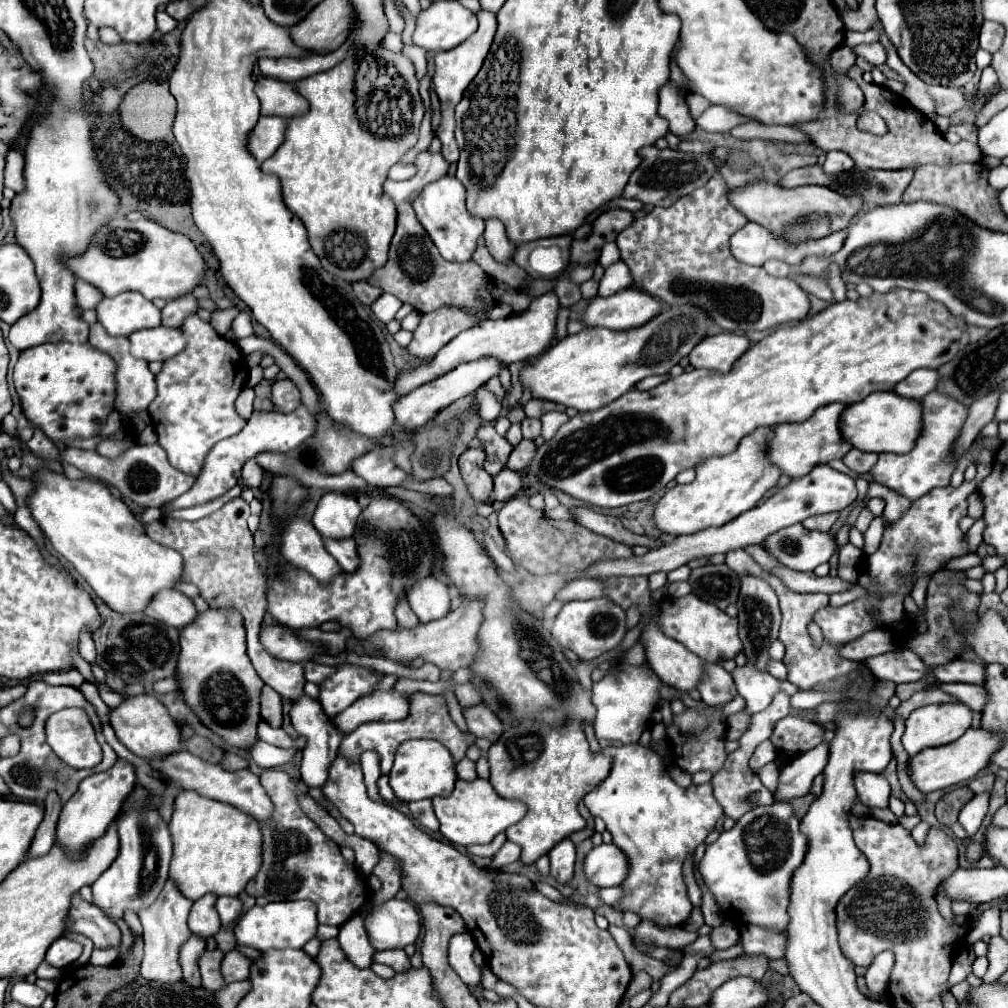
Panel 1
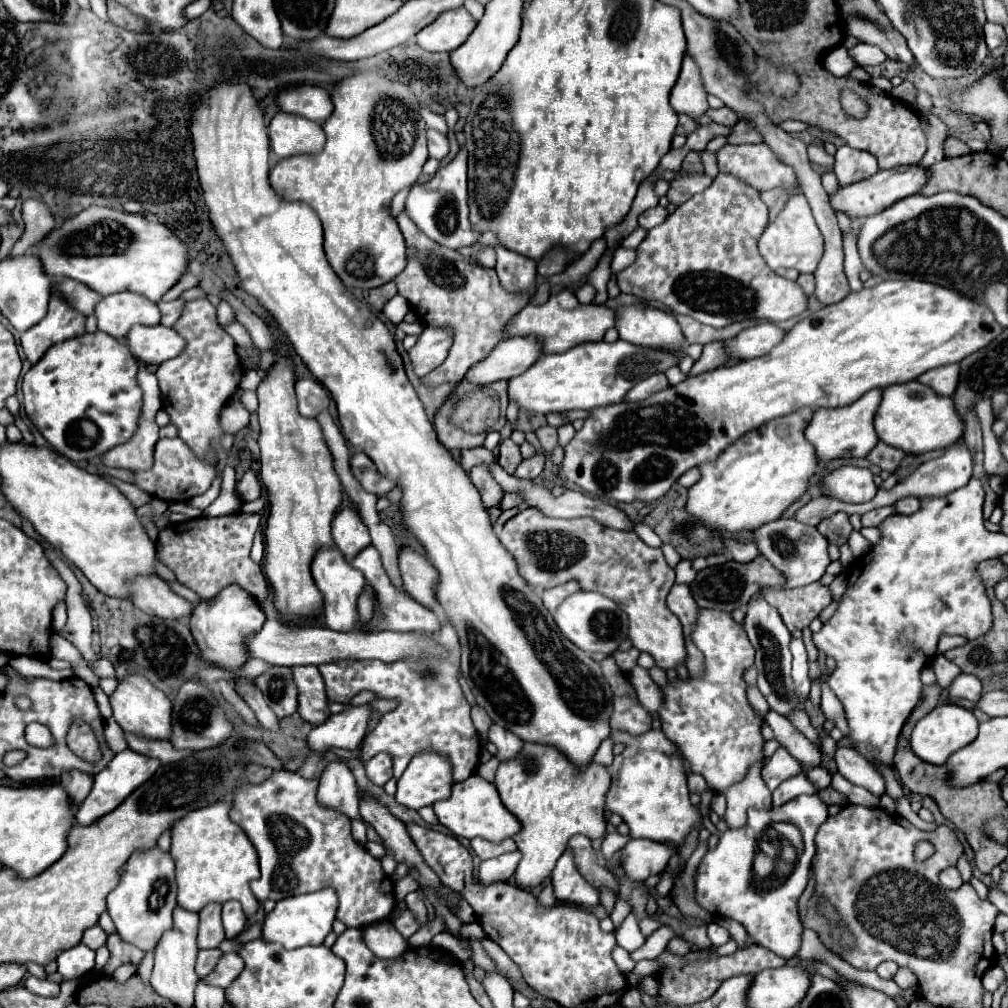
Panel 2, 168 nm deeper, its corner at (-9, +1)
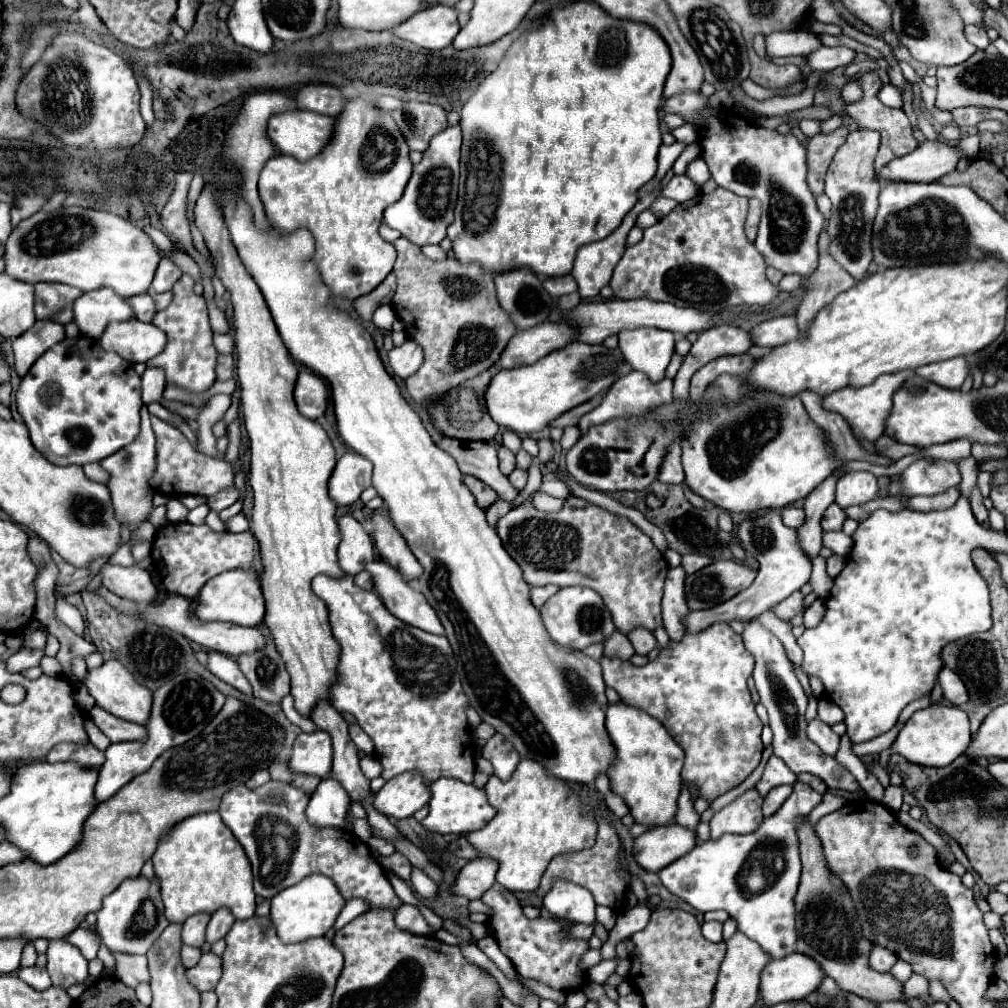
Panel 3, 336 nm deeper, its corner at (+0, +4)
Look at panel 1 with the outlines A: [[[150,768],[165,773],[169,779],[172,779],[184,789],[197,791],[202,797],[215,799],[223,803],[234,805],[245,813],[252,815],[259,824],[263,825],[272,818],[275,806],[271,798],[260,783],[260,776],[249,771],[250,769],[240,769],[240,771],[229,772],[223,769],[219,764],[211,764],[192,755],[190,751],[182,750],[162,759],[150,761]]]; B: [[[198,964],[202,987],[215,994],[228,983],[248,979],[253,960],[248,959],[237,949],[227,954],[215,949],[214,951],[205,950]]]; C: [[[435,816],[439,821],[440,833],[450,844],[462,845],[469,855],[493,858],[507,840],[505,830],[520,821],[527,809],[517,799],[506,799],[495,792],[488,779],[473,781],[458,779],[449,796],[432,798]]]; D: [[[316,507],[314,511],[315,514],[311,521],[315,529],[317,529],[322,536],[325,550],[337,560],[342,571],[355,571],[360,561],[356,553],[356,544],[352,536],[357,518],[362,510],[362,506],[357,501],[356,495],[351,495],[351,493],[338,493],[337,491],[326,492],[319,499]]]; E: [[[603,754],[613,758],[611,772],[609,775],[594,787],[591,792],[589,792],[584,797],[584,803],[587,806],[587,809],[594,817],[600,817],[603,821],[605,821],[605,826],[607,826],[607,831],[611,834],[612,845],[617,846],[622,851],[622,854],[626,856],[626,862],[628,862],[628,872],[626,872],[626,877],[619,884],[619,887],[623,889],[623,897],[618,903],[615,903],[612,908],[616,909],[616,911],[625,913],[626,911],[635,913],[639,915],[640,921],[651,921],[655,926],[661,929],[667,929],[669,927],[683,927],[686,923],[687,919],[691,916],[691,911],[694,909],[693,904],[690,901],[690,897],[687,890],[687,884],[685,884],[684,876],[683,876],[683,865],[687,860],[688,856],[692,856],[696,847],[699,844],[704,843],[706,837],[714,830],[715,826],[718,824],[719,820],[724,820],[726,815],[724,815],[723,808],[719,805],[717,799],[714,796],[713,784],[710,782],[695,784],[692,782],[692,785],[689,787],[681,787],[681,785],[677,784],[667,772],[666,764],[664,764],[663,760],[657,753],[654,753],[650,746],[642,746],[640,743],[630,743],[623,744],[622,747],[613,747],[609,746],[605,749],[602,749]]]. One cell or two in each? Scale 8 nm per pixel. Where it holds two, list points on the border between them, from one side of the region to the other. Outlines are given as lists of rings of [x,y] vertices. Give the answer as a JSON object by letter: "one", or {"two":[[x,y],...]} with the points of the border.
{"A":"one","B":{"two":[[224,954],[220,963],[220,973],[226,983]]},"C":{"two":[[504,832],[499,832],[489,842],[470,844],[466,847]]},"D":{"two":[[322,537],[337,538],[351,538]]},"E":"one"}

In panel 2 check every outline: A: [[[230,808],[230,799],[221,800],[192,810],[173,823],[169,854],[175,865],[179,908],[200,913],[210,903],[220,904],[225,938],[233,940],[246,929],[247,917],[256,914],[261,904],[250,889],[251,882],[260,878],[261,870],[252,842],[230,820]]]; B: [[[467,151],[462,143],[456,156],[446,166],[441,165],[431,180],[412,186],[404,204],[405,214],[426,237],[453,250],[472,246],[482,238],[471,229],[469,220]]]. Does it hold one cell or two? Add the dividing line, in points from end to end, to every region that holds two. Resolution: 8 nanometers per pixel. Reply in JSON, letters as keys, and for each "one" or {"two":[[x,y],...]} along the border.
{"A":{"two":[[221,905],[230,899],[234,899],[240,904],[246,917]]},"B":"one"}

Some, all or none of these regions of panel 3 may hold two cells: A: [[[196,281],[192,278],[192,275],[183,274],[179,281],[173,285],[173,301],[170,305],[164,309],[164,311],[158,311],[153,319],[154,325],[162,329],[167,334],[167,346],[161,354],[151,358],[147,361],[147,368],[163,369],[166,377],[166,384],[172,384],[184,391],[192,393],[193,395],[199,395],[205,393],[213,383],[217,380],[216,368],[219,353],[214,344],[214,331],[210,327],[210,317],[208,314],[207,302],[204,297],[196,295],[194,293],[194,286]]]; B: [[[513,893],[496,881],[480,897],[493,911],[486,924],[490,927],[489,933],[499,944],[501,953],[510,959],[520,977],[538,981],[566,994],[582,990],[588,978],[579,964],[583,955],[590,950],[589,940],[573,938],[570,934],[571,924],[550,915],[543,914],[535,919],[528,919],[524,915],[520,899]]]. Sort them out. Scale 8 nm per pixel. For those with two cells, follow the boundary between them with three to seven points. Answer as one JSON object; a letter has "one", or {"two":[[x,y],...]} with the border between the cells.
{"A":"one","B":"one"}

